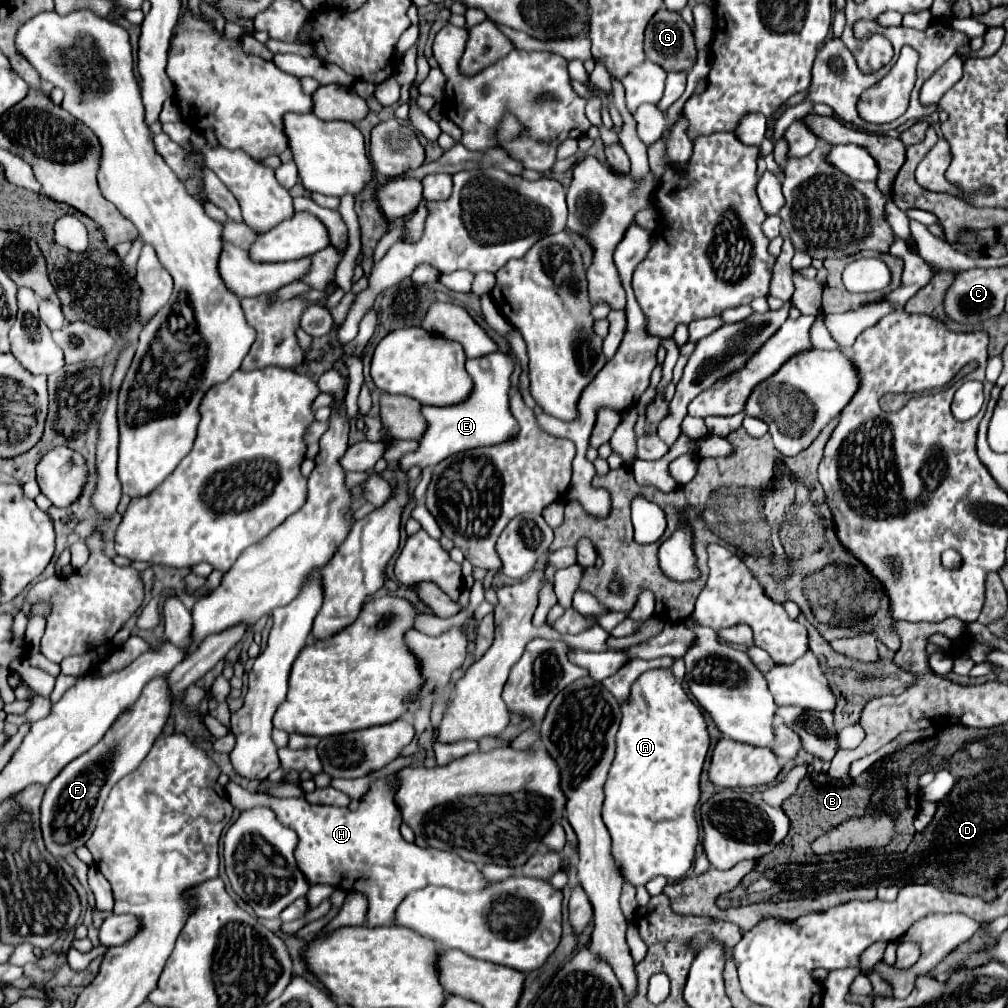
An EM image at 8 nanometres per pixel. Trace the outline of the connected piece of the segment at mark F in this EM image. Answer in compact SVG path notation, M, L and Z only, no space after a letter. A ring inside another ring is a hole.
M154 678L146 684L142 690L142 696L136 700L136 704L130 708L130 712L122 714L112 728L106 732L106 736L90 748L86 754L78 756L50 782L48 794L42 798L42 836L46 850L54 858L66 858L68 854L76 852L76 848L84 846L90 834L96 828L96 820L102 812L104 800L108 798L108 792L112 786L130 774L132 770L138 768L138 764L146 758L150 752L154 740L162 732L168 712L170 712L170 696L168 696L168 686L166 678ZM144 698L154 698L154 700L142 700Z

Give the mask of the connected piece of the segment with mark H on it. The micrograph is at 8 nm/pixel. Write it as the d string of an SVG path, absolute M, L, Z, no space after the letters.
M392 778L378 780L364 794L356 812L336 806L308 804L304 798L276 798L262 792L248 792L234 782L228 782L226 794L234 808L248 810L254 806L266 806L274 810L278 820L298 834L296 860L310 884L332 884L345 892L362 892L368 896L368 926L394 924L396 906L406 894L424 888L428 884L440 884L446 880L454 890L474 892L486 886L480 868L474 862L466 862L460 856L442 852L436 848L420 848L404 842L400 836L400 810L392 800Z

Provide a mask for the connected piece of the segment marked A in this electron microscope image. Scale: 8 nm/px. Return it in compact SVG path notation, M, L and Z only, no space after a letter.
M668 668L646 670L632 684L630 696L622 704L622 724L620 724L620 730L616 734L616 756L614 756L612 766L610 766L608 780L604 784L604 806L602 806L602 820L604 820L604 824L606 824L608 832L610 832L610 838L612 838L612 858L616 860L618 872L622 872L624 882L634 884L634 888L644 886L654 876L666 876L670 880L680 880L690 870L692 860L694 860L694 850L696 850L696 844L698 844L698 824L694 820L694 808L696 808L696 804L700 800L698 782L700 782L700 772L702 772L702 766L704 766L704 758L708 754L708 746L710 746L710 736L708 736L708 730L706 730L704 716L702 716L700 708L688 698L688 694L684 692L682 684L674 678L674 674Z

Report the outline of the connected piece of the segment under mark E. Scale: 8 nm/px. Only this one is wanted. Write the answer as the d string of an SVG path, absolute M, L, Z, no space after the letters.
M496 350L482 358L468 358L466 370L468 374L472 374L472 382L474 382L470 396L452 406L442 406L442 408L422 406L422 416L426 420L426 432L422 434L422 440L418 440L418 448L400 458L398 470L408 472L412 466L420 466L420 468L436 466L452 454L478 448L478 446L500 444L518 432L518 424L508 408L512 358Z

